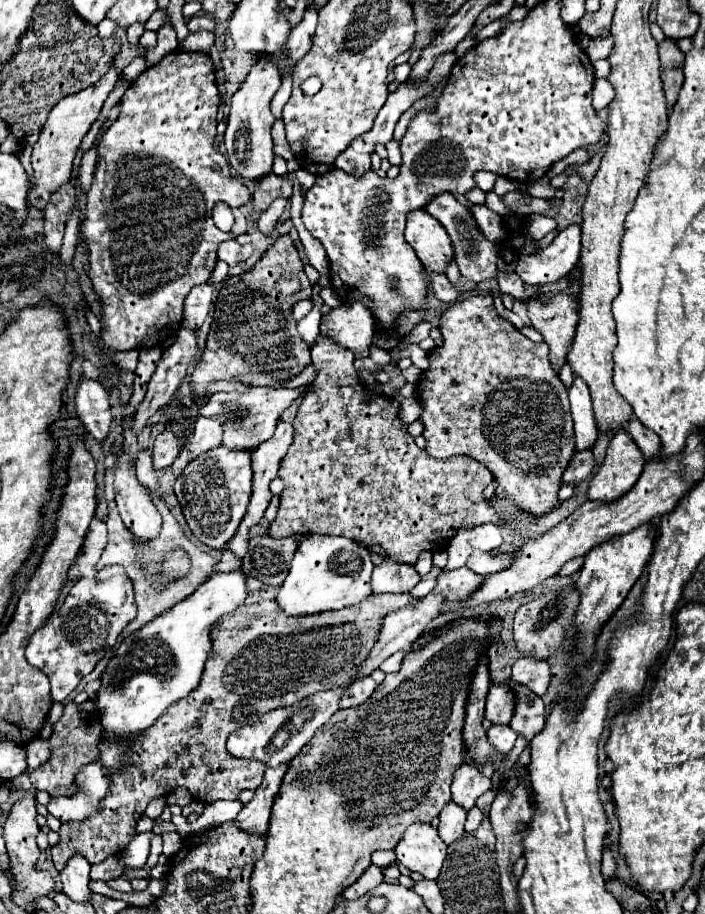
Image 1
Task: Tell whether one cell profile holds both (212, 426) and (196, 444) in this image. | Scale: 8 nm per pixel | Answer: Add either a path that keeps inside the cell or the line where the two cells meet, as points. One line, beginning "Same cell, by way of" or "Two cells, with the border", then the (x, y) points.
Same cell, by way of (207, 438)

